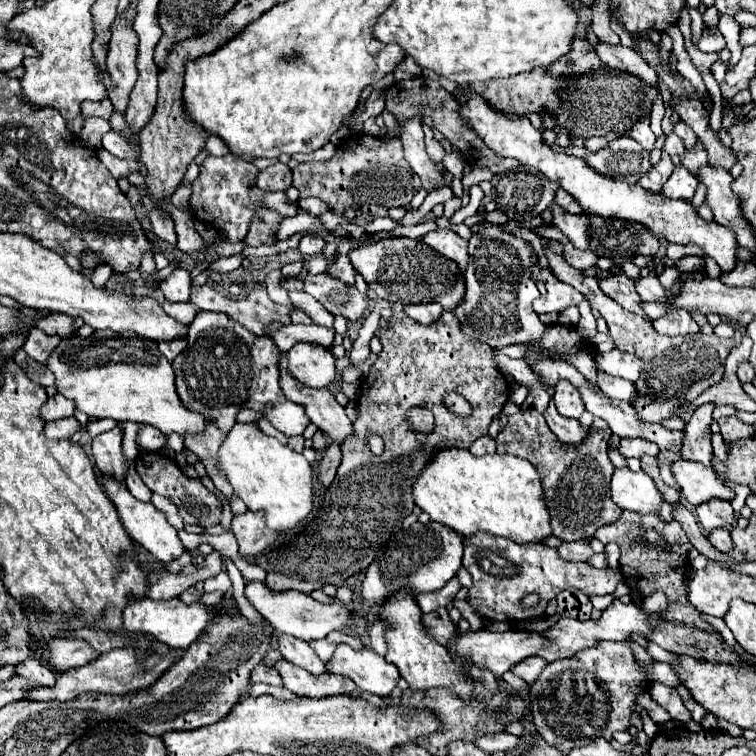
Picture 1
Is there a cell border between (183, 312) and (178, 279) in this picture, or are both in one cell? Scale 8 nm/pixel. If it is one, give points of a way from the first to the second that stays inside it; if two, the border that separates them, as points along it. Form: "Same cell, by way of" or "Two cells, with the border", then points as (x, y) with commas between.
Two cells, with the border (165, 300), (176, 303), (190, 301)

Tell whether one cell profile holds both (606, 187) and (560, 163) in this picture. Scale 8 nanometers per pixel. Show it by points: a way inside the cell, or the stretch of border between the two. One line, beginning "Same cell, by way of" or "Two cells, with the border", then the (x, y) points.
Same cell, by way of (581, 176)

